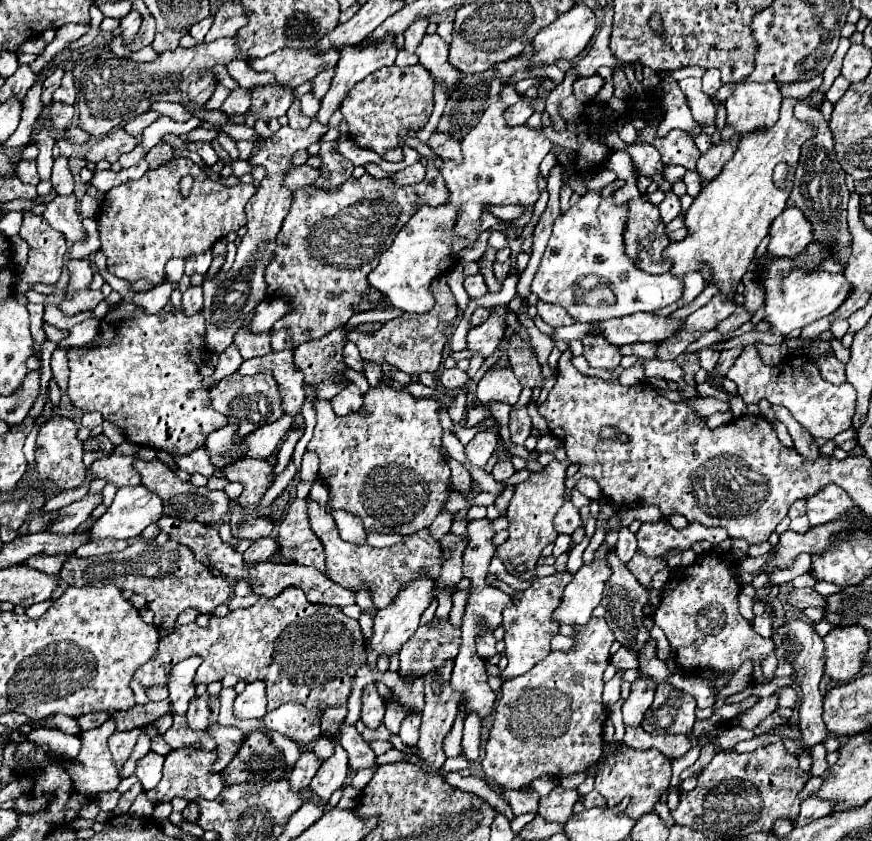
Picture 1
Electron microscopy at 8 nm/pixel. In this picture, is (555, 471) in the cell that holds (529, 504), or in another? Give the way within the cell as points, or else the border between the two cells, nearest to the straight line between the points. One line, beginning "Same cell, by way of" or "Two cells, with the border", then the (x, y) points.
Same cell, by way of (546, 490)

